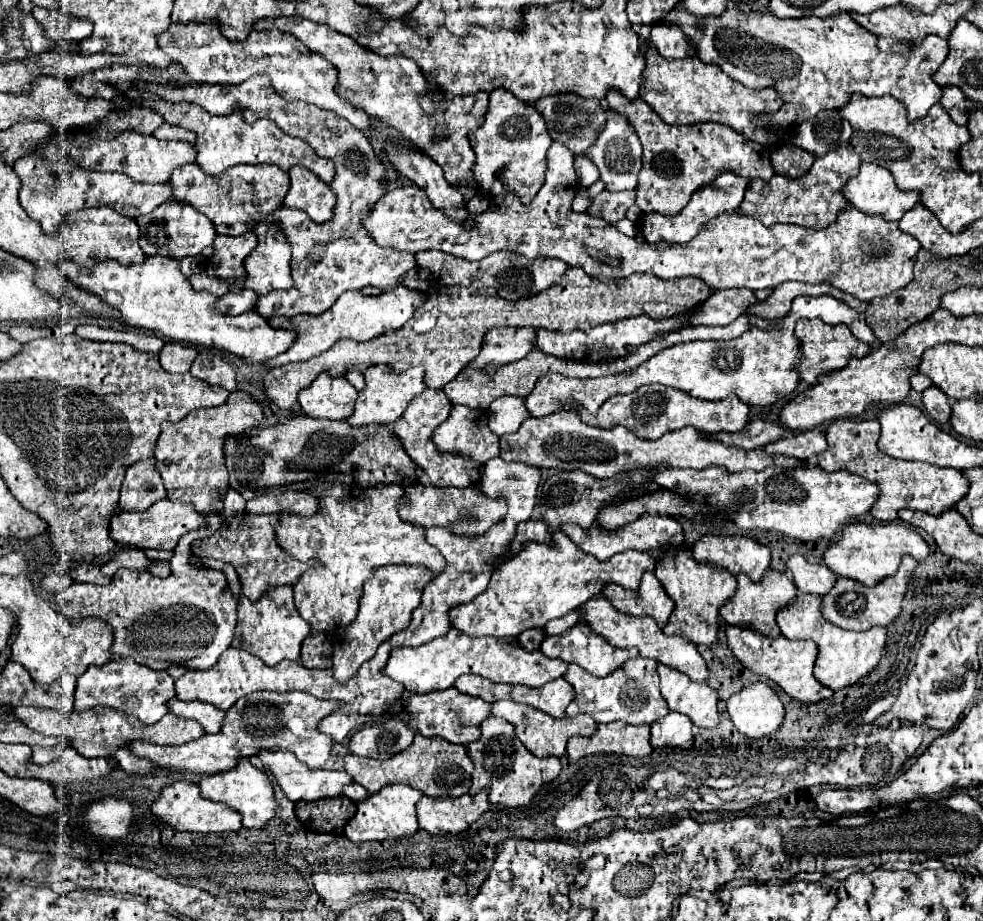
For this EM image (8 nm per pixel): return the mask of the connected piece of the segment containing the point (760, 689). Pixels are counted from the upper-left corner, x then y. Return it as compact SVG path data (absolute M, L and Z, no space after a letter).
M753 683L727 699L727 713L737 731L749 739L763 739L783 723L783 703L765 683Z

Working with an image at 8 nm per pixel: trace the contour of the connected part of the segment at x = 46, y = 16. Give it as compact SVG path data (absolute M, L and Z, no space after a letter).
M35 7L33 17L45 29L45 37L53 39L59 45L69 43L69 41L83 41L93 33L93 27L89 21L75 19L71 15L59 13L59 11L47 11L47 9Z

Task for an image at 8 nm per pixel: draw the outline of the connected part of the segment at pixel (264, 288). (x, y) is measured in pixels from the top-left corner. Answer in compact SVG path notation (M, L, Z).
M267 215L267 219L259 219L255 223L253 233L257 235L257 247L247 255L245 259L245 287L253 289L259 295L267 295L275 289L291 289L293 279L289 273L289 261L291 261L291 245L287 243L283 231L279 231L279 223L275 223L273 215Z

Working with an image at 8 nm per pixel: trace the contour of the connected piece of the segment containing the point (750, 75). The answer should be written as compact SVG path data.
M675 7L669 11L663 19L665 23L677 23L687 39L695 45L697 57L703 63L713 63L719 65L731 79L743 83L749 89L765 89L773 87L779 97L785 101L783 107L771 115L769 119L773 123L767 125L777 125L781 129L793 129L799 123L803 123L809 117L815 117L821 109L837 109L845 107L849 103L851 93L863 93L867 97L881 97L881 95L893 95L897 101L901 101L907 107L907 117L911 121L923 119L927 111L939 103L943 89L933 81L933 73L937 67L945 61L947 57L947 41L939 37L931 37L931 45L923 47L923 61L921 61L921 71L919 71L919 59L915 59L915 71L913 63L909 61L909 71L891 71L889 65L885 69L885 57L881 57L879 49L873 49L871 55L865 57L865 35L867 31L853 21L849 13L843 15L831 15L827 19L779 19L771 13L743 13L737 9L727 9L719 17L697 17L681 7Z

